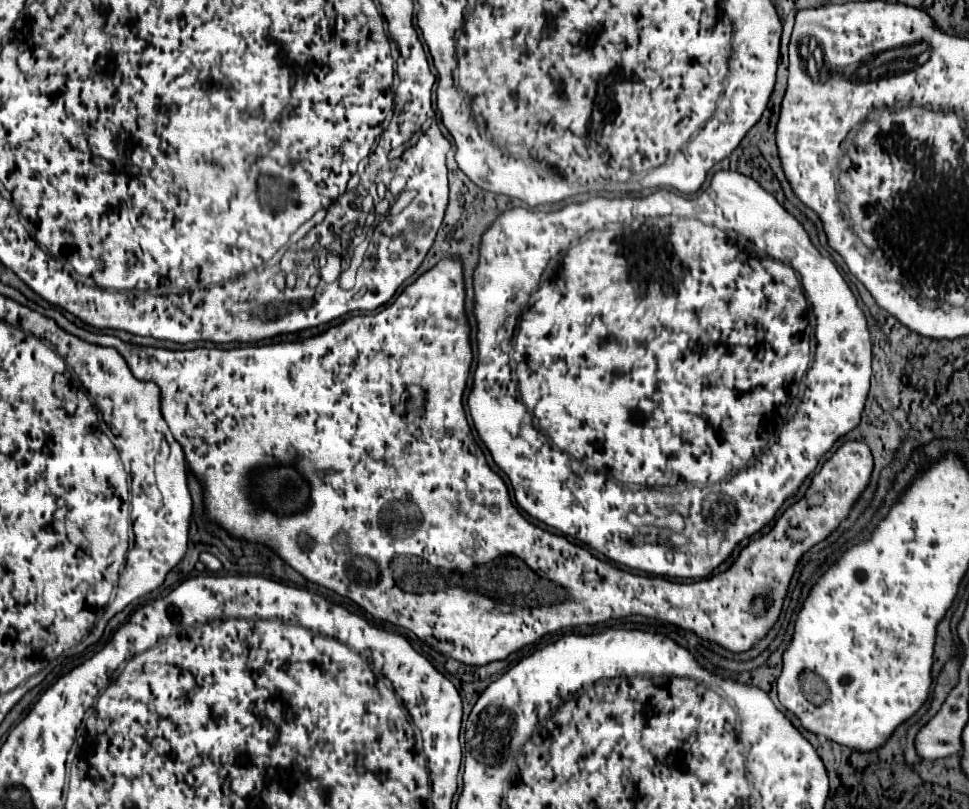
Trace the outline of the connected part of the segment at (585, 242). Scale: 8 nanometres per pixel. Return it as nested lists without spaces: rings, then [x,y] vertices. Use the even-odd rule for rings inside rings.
[[[716,171],[712,175],[710,187],[700,197],[680,197],[672,193],[670,189],[654,191],[648,197],[618,197],[618,199],[606,199],[606,197],[590,197],[580,203],[568,203],[566,207],[558,211],[530,211],[524,207],[514,207],[496,217],[496,221],[484,231],[480,241],[480,257],[478,265],[474,269],[474,317],[476,317],[476,339],[478,339],[478,365],[474,371],[474,385],[468,395],[468,409],[474,421],[474,427],[482,439],[482,443],[488,447],[494,463],[508,475],[514,497],[518,505],[536,521],[546,523],[548,527],[554,527],[556,531],[564,533],[566,537],[572,537],[576,541],[582,541],[590,549],[602,553],[614,563],[620,563],[628,569],[642,571],[648,575],[658,577],[674,577],[674,579],[704,579],[708,577],[716,567],[720,567],[736,549],[736,545],[742,539],[752,537],[760,529],[764,529],[778,513],[778,509],[784,505],[786,499],[794,497],[800,489],[800,485],[806,481],[806,477],[816,469],[818,461],[830,451],[830,447],[844,437],[848,431],[856,429],[862,411],[868,399],[870,391],[870,377],[872,377],[872,341],[866,325],[864,311],[858,307],[854,293],[850,291],[844,277],[838,273],[834,263],[828,257],[822,257],[822,253],[812,245],[810,235],[802,227],[802,223],[790,215],[774,195],[764,191],[752,177],[746,177],[738,171]],[[808,293],[812,293],[812,307],[820,309],[824,305],[824,319],[830,325],[842,325],[842,335],[856,335],[852,337],[852,349],[850,349],[850,361],[854,365],[854,381],[846,381],[850,385],[838,385],[838,395],[808,395],[804,393],[804,399],[796,411],[796,415],[778,431],[776,441],[762,449],[760,463],[756,461],[760,453],[760,419],[766,421],[776,413],[776,407],[788,405],[798,395],[798,385],[804,381],[804,377],[810,371],[810,341],[806,341],[802,351],[802,337],[794,335],[796,329],[786,329],[782,335],[780,323],[804,323],[806,309],[810,307]],[[802,295],[808,301],[806,307],[802,307]],[[830,305],[838,305],[836,311]],[[520,323],[520,331],[516,335],[516,345],[546,345],[546,355],[540,357],[526,355],[522,361],[522,367],[516,369],[516,377],[512,377],[508,351],[512,351],[512,337],[516,333],[516,327]],[[732,479],[724,489],[720,489],[718,483]],[[626,487],[642,487],[642,489],[690,489],[700,487],[702,493],[696,493],[692,499],[692,507],[686,515],[686,529],[684,537],[690,539],[688,553],[686,553],[686,565],[676,565],[676,561],[666,561],[660,555],[648,551],[648,543],[638,543],[638,535],[634,535],[634,527],[626,521],[626,515],[630,507],[624,501],[624,489]]]

